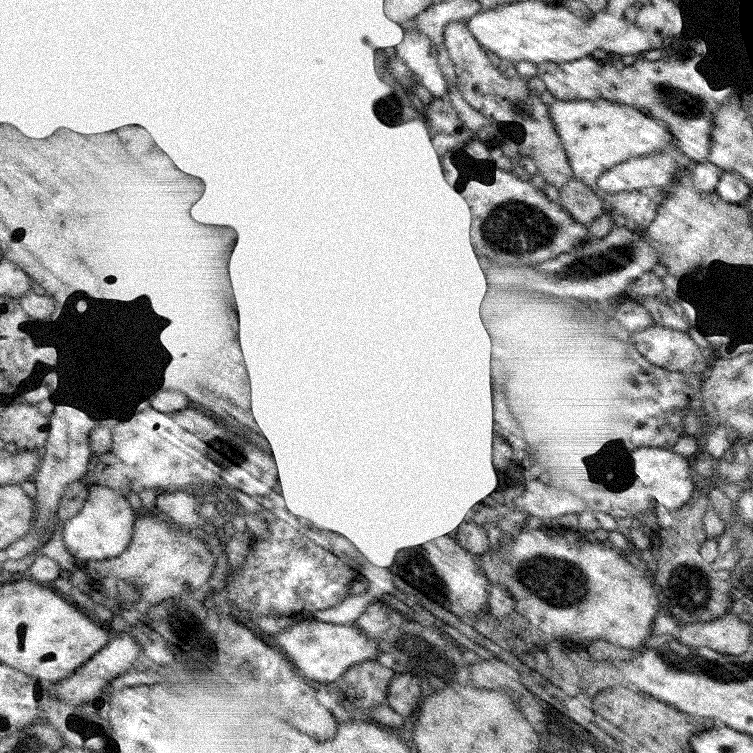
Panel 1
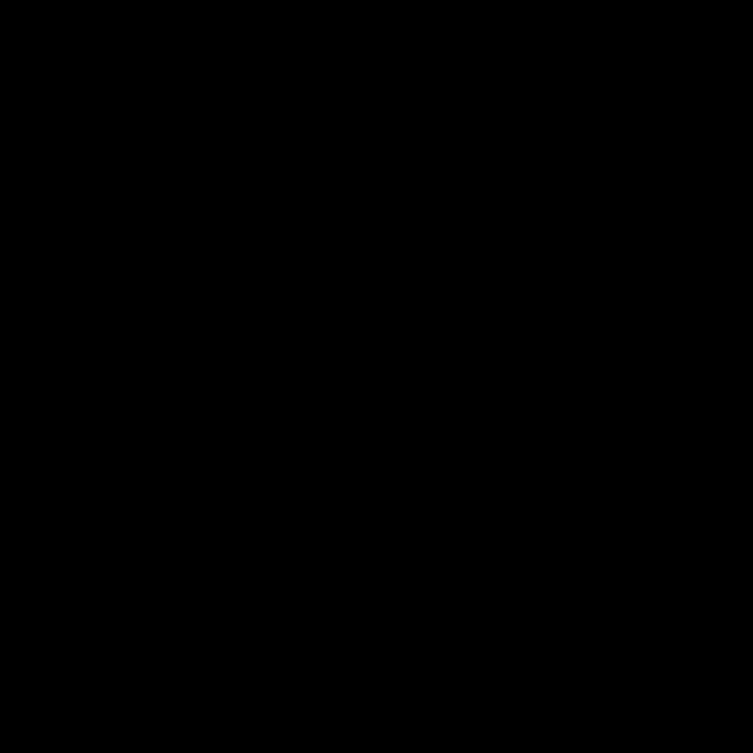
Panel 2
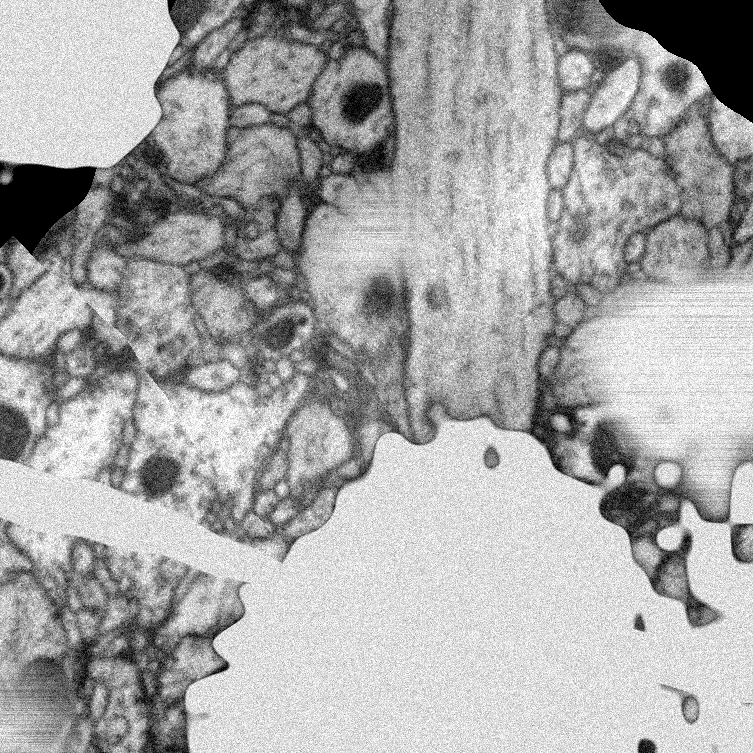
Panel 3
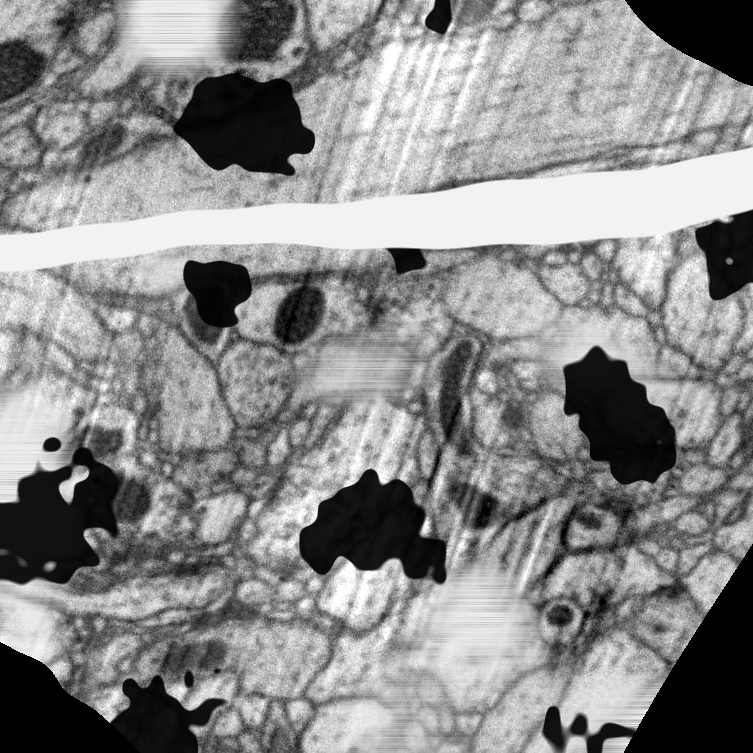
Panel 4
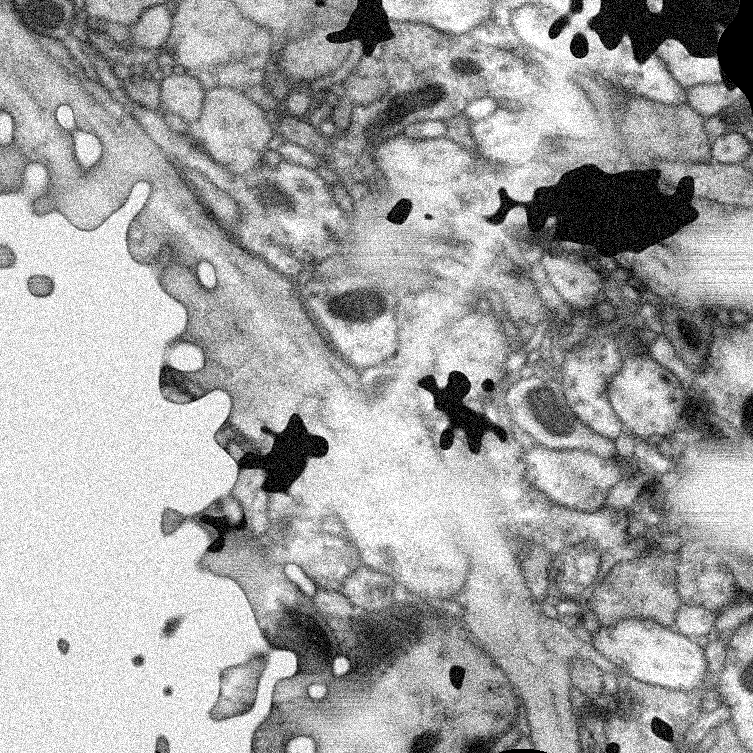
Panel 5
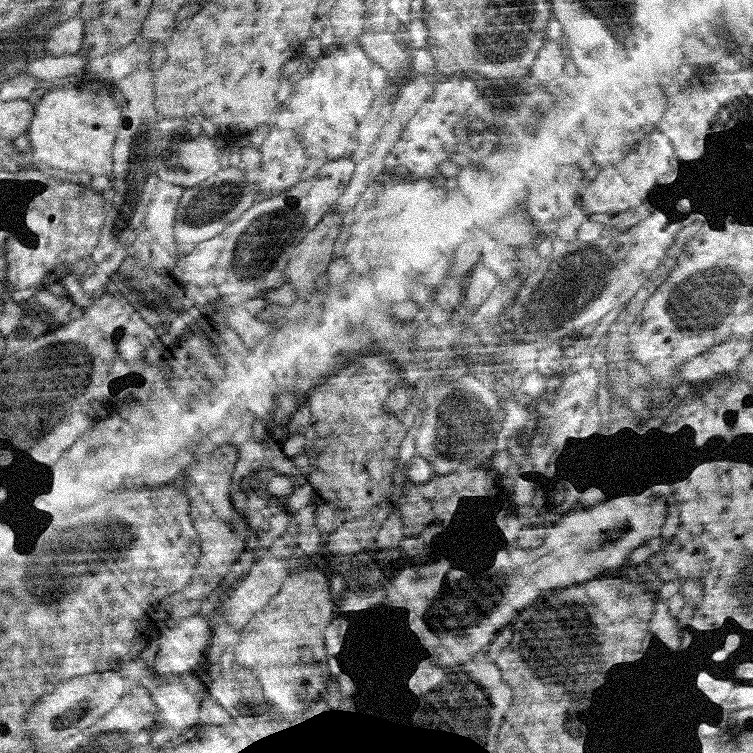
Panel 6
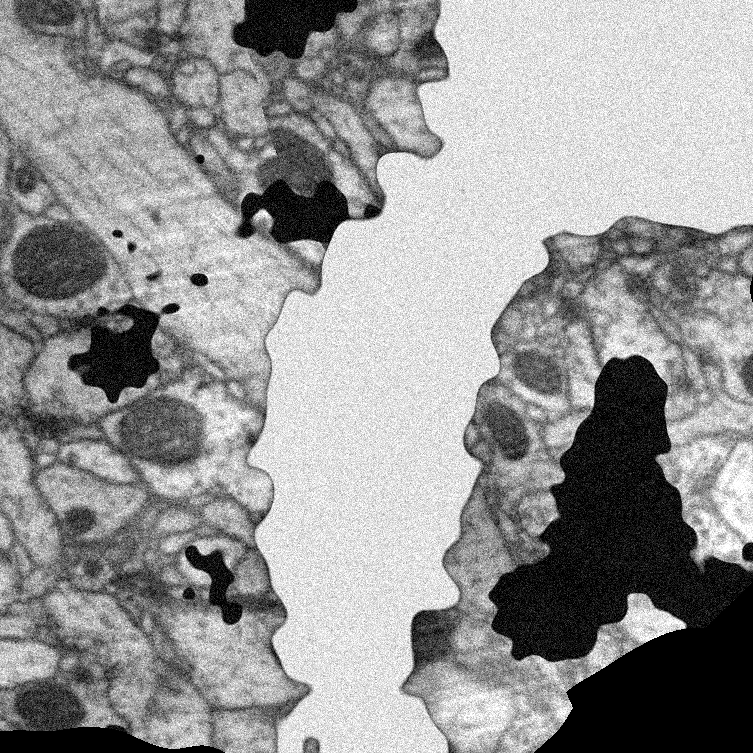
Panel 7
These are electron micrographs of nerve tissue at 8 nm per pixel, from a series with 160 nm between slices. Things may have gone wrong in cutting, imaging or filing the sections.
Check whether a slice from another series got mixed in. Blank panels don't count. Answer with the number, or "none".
6

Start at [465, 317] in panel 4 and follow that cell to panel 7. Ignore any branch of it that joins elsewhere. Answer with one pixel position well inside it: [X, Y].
[250, 109]

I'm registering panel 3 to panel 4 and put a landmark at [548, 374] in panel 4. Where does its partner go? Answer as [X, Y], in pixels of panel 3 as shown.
[261, 229]

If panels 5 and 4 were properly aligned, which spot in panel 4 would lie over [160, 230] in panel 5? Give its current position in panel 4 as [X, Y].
[454, 131]

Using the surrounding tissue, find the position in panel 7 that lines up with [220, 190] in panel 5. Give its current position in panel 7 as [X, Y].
[242, 175]

